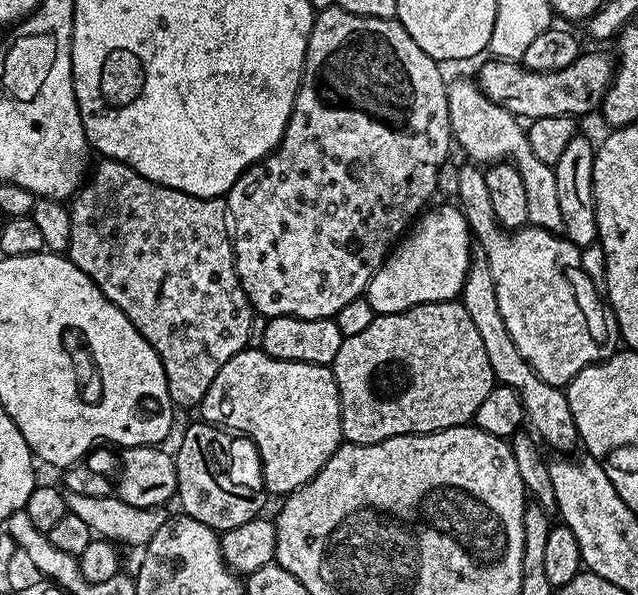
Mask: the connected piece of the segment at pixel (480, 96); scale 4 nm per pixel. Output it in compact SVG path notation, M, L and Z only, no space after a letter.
M477 80L449 82L448 115L450 116L450 132L453 140L467 153L474 163L502 163L507 159L515 165L524 179L524 192L528 198L528 222L535 229L543 229L549 233L562 233L564 214L560 211L560 199L556 192L556 175L554 167L548 163L540 163L532 151L532 143L528 143L523 122L515 117L500 103L492 103L488 95L479 87Z

